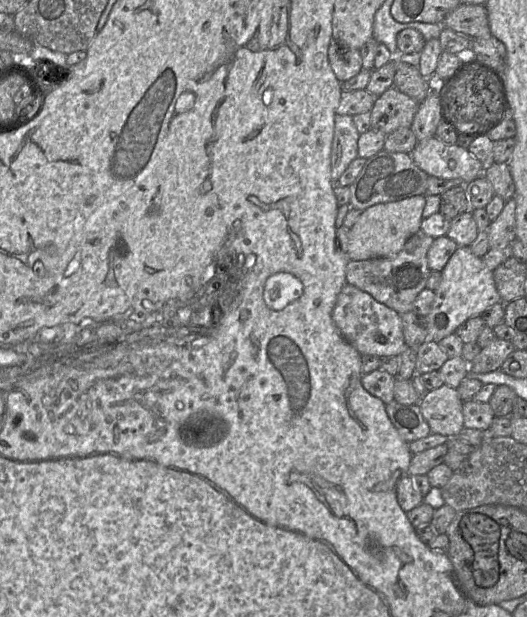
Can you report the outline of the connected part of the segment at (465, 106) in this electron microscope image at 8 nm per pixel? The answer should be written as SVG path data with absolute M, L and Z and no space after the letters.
M468 66L444 91L440 91L439 95L444 120L453 125L461 135L485 130L503 119L507 100L503 80L498 74L481 66Z

